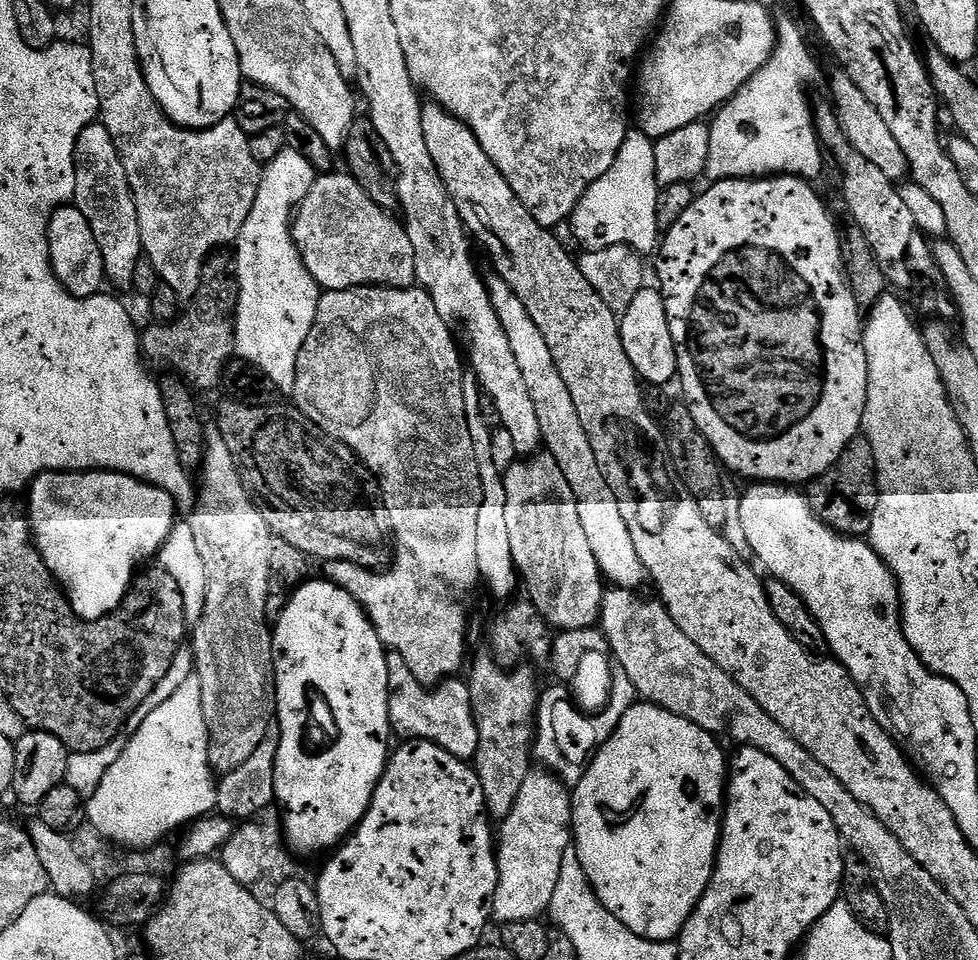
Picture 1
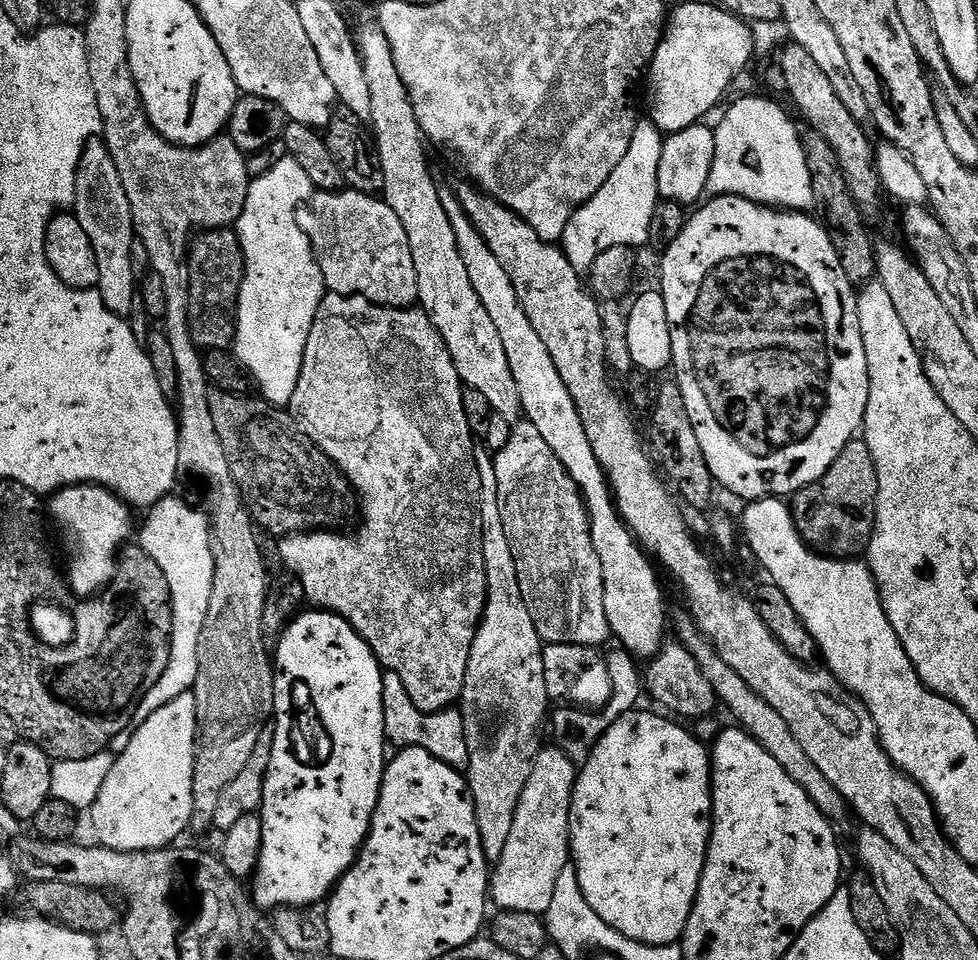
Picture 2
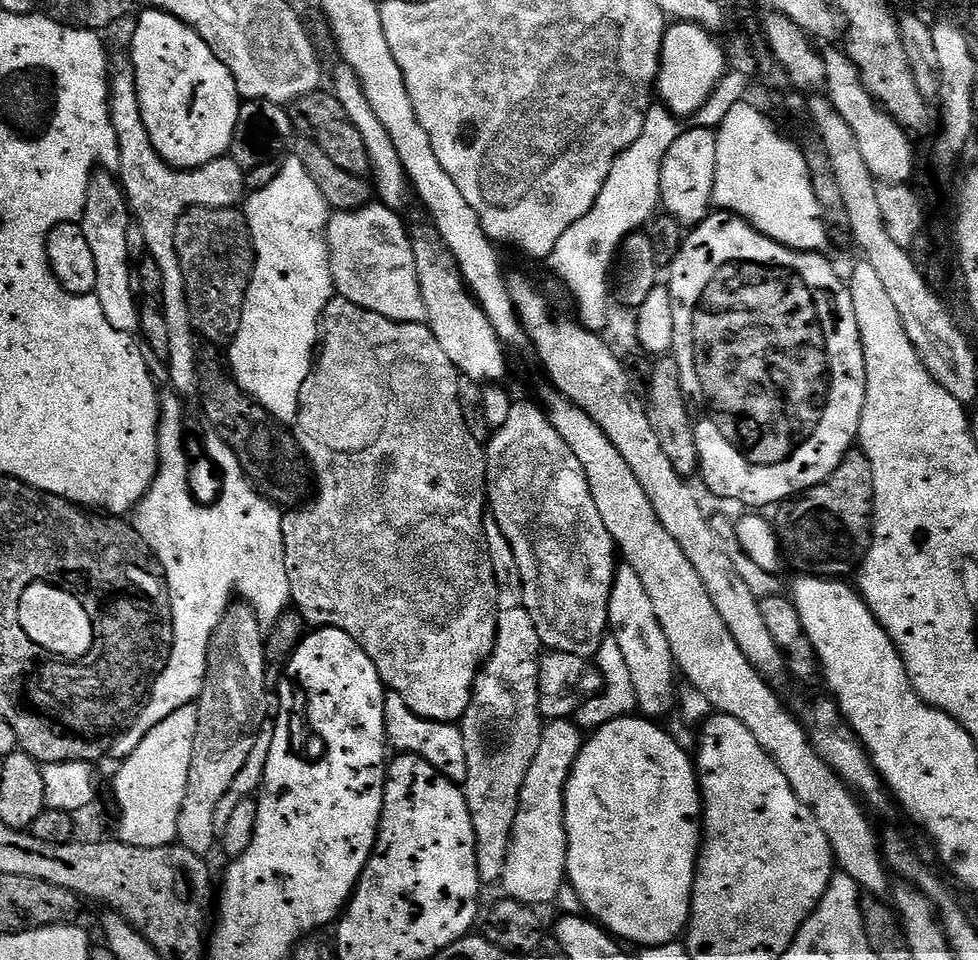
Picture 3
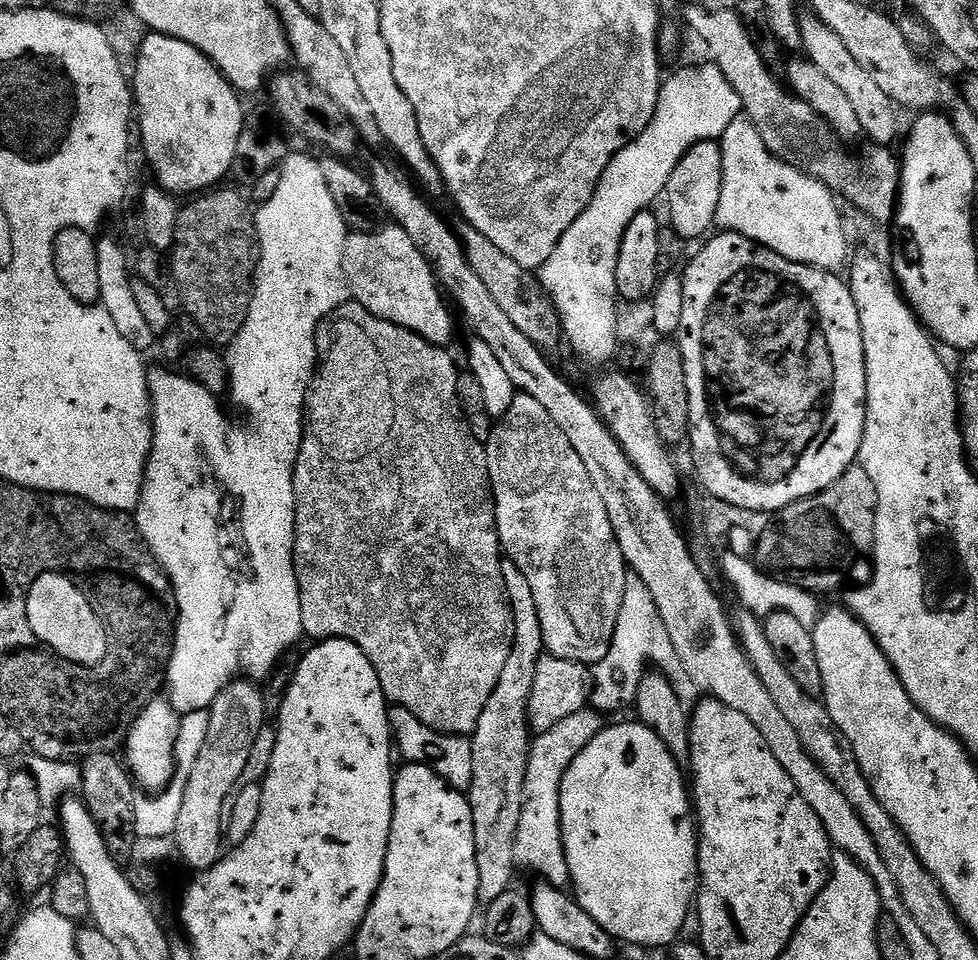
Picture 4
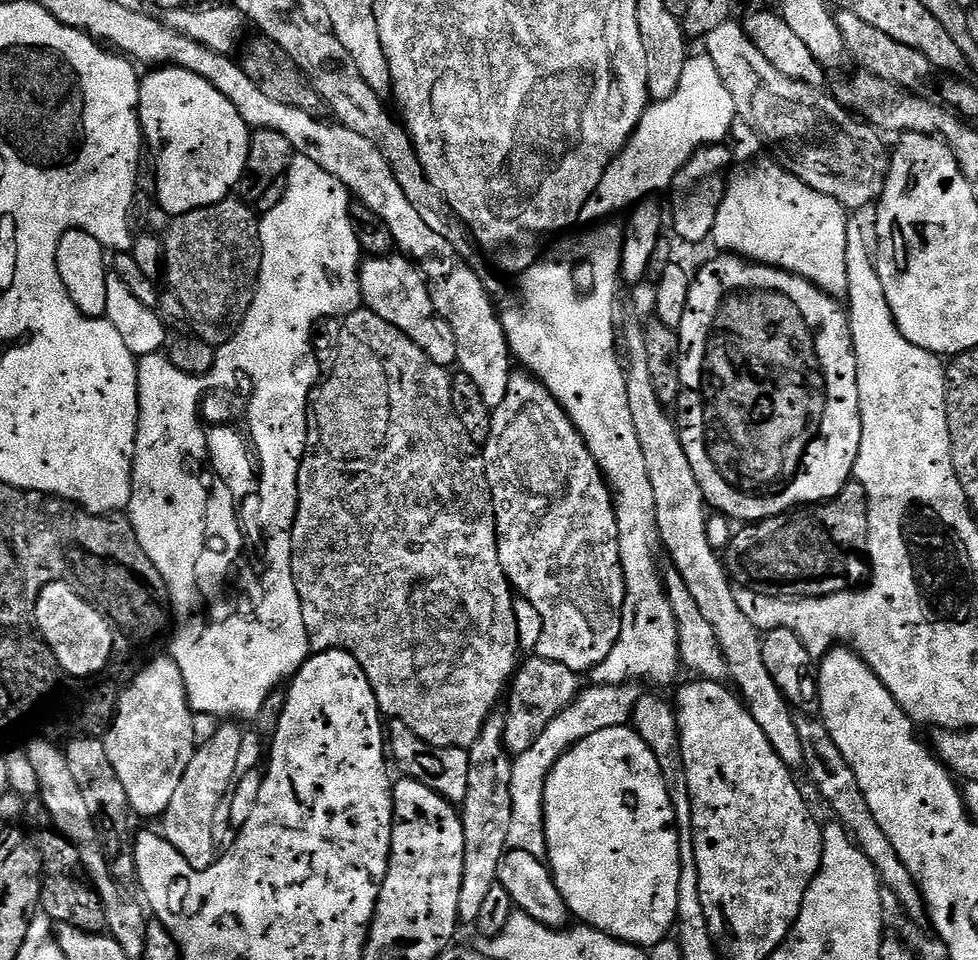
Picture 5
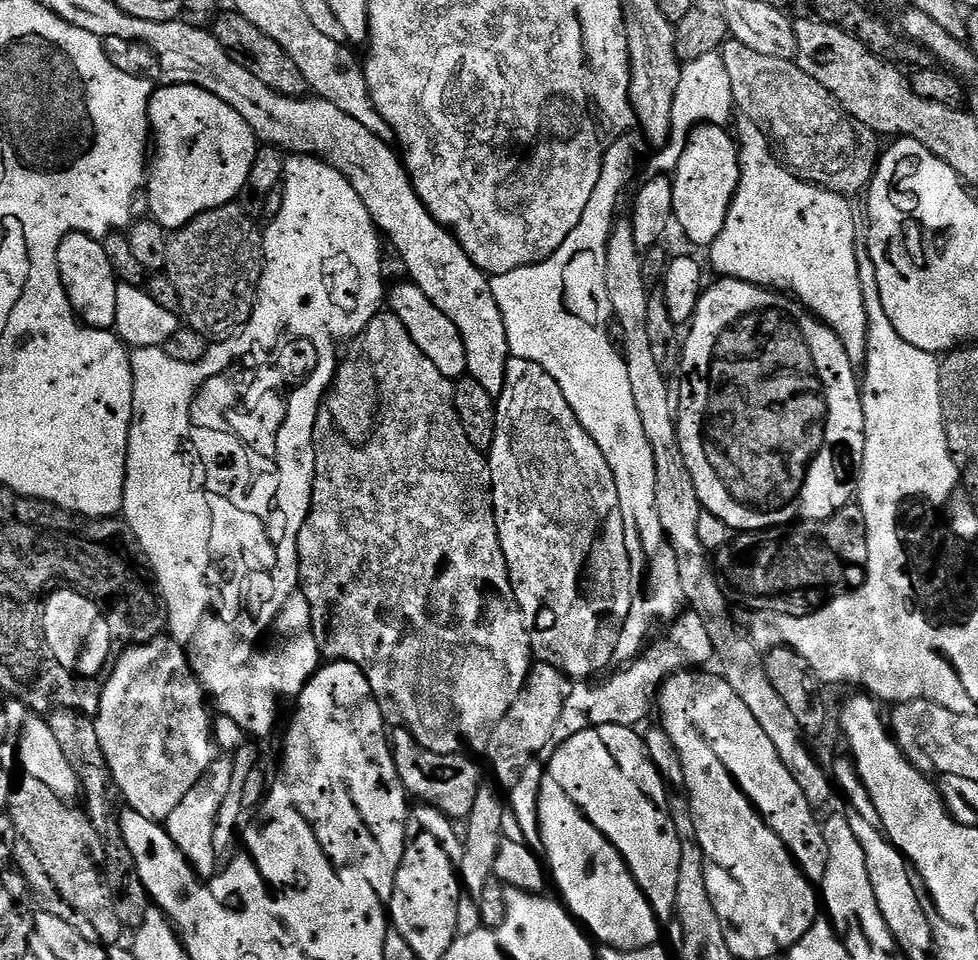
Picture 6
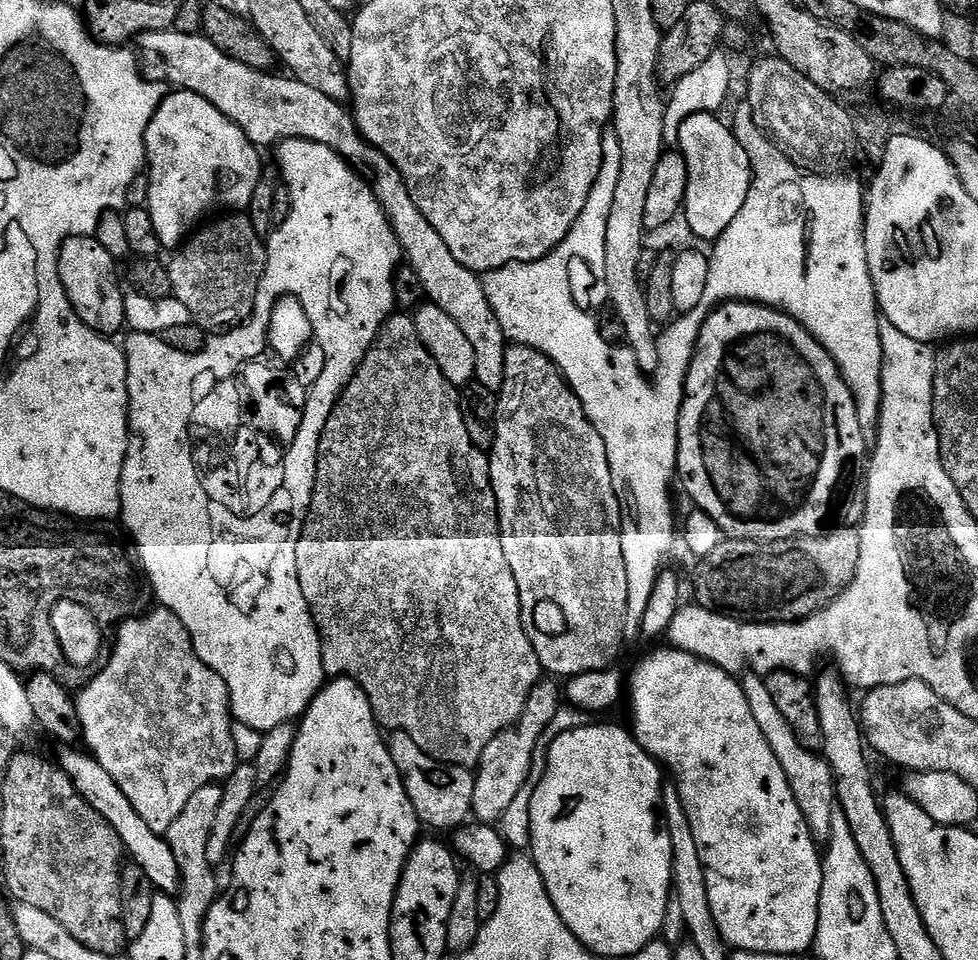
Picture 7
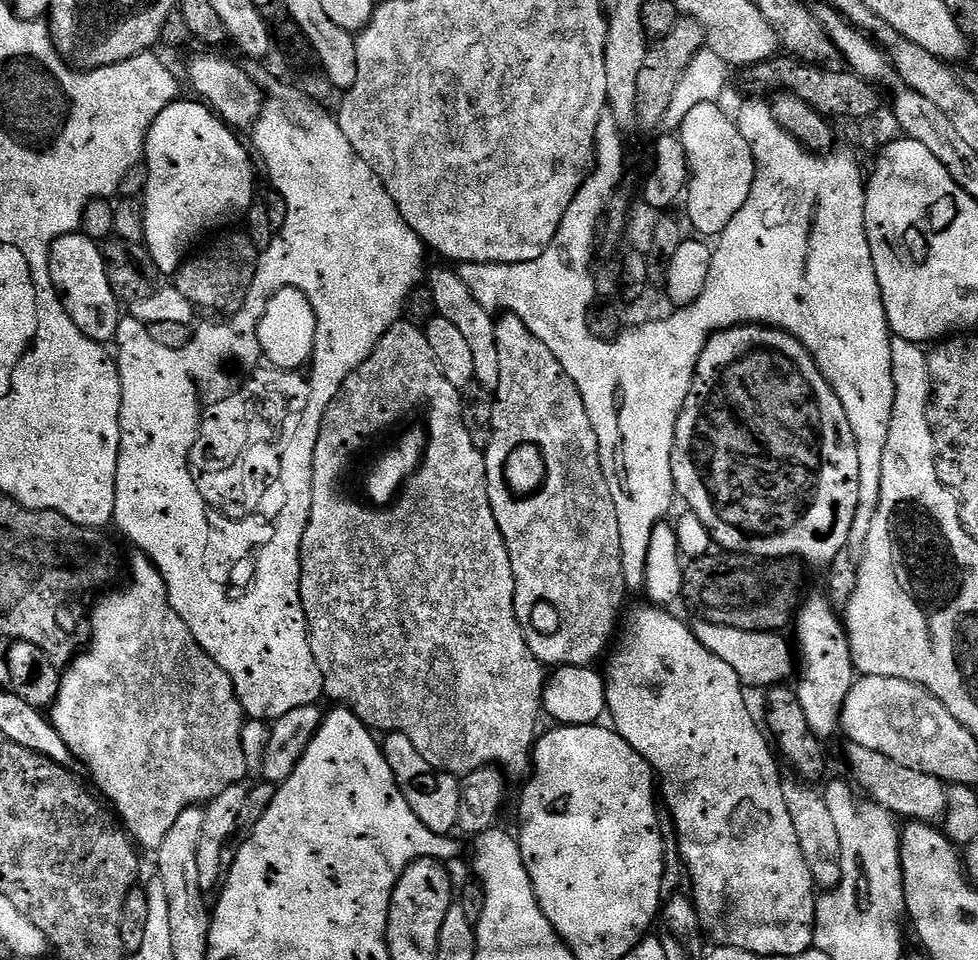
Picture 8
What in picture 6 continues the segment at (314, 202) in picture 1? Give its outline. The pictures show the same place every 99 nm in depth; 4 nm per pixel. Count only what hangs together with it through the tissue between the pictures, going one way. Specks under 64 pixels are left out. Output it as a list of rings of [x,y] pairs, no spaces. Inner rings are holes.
[[[411,282],[393,283],[386,296],[386,304],[398,322],[406,326],[406,334],[414,338],[414,346],[418,346],[418,350],[422,350],[422,354],[442,370],[447,380],[455,382],[467,373],[466,346],[462,342],[462,334],[458,334],[458,326],[454,326],[454,322],[450,322],[450,318],[446,318],[446,314],[442,314],[426,294],[422,294],[420,287]]]

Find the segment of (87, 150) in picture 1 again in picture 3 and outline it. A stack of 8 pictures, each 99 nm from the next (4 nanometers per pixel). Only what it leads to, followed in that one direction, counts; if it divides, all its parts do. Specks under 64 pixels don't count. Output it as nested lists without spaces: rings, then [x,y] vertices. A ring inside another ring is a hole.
[[[97,171],[88,187],[88,205],[84,207],[82,217],[86,242],[90,242],[94,267],[98,269],[94,295],[98,302],[102,302],[102,314],[106,314],[106,322],[110,322],[114,330],[129,334],[140,332],[140,304],[134,291],[134,264],[128,261],[128,227],[132,228],[133,224],[134,217],[125,199],[121,181],[107,171]]]

